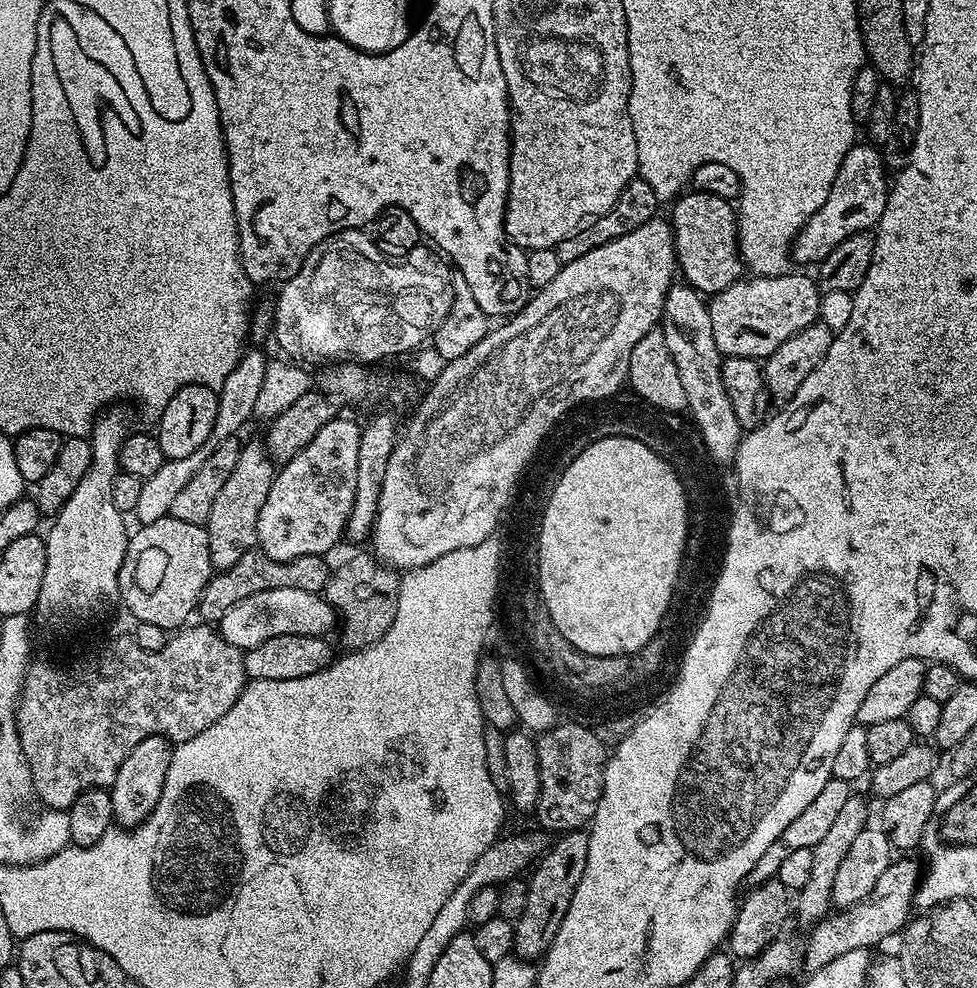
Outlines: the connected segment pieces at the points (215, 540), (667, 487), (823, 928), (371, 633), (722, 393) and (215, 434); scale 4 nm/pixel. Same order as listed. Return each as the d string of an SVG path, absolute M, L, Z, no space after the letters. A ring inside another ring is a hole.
M245 443L240 450L238 466L234 466L234 474L226 478L222 490L218 490L218 498L214 498L214 506L210 509L206 525L210 562L216 572L224 572L234 566L234 562L238 562L242 554L257 547L258 514L262 510L262 502L266 502L266 494L270 494L273 475L274 461L268 457L267 447L263 443Z
M606 436L601 439L598 445L589 446L588 452L583 452L580 460L575 460L572 468L566 468L566 474L563 478L558 478L558 486L555 494L550 494L550 507L547 518L542 518L542 594L546 594L550 606L550 618L556 619L556 624L564 628L564 637L566 642L580 644L581 650L588 652L629 652L640 648L648 636L652 636L652 628L656 628L656 620L660 620L660 612L664 612L664 600L668 600L668 588L672 588L672 576L676 576L676 560L680 560L680 539L682 538L683 519L680 515L680 503L678 502L678 485L670 478L668 468L662 467L654 450L648 445L635 440L632 437Z
M893 859L891 866L882 873L882 878L878 878L878 886L874 886L874 890L865 900L849 908L833 911L817 924L811 925L809 932L812 933L809 934L808 941L804 944L804 964L808 967L807 971L816 972L827 963L841 957L842 954L849 953L850 950L875 949L875 944L882 943L887 936L894 935L896 931L897 935L909 923L910 917L913 915L916 887L920 885L921 875L921 865L919 868L912 860Z
M375 555L352 556L340 569L333 571L328 578L328 585L322 593L329 606L335 610L338 617L338 633L340 640L345 644L345 649L359 650L368 648L378 642L390 630L390 622L394 622L394 614L398 614L398 590L400 589L401 573L397 569L389 568L380 563Z
M673 283L666 294L662 327L666 350L670 350L670 358L674 358L674 366L678 366L680 376L683 377L684 388L687 388L696 419L703 428L703 436L707 436L708 447L716 457L729 457L735 447L737 434L736 421L733 419L734 406L730 406L730 398L722 382L722 353L714 342L714 330L705 297L689 284Z
M252 350L245 351L244 355L240 357L238 366L234 366L234 370L230 370L226 382L218 390L218 418L214 418L214 430L210 434L210 438L206 438L206 442L202 446L198 446L198 450L194 450L194 454L190 454L190 458L165 460L162 470L158 470L158 474L154 474L144 481L142 494L138 498L138 506L134 513L135 519L138 518L137 521L140 524L158 522L158 518L168 515L175 496L186 486L186 482L190 482L190 478L194 478L194 474L198 474L198 470L202 470L202 466L206 466L206 458L210 458L210 454L214 450L218 450L218 446L222 442L233 439L237 435L236 431L248 419L250 421L253 419L256 403L264 385L264 378L269 375L269 372L270 368L264 361L262 353L252 352Z

